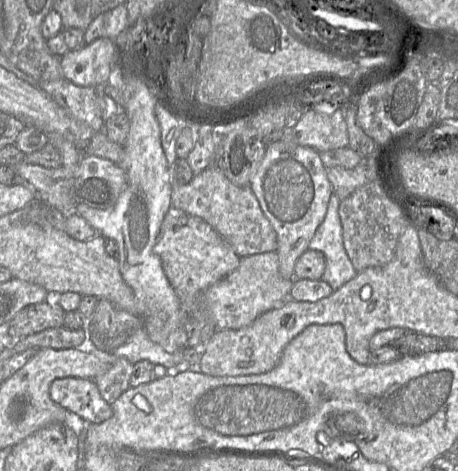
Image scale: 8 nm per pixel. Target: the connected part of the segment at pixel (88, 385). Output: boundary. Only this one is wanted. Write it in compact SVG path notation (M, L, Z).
M66 377L50 385L51 399L80 417L86 424L102 423L113 416L113 410L100 394L94 380Z

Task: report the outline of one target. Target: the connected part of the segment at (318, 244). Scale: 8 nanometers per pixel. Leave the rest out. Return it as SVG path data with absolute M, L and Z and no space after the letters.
M332 193L324 221L321 223L308 245L308 249L320 251L324 254L326 259L326 268L321 280L327 282L333 291L341 288L345 283L352 280L358 273L344 248L342 225L338 211L340 202L339 198Z

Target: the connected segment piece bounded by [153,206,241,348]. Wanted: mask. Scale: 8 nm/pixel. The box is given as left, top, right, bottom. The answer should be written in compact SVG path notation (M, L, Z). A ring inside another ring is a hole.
M172 206L162 221L153 252L160 257L165 275L179 297L184 311L188 313L188 347L203 348L217 328L202 306L200 296L209 286L234 271L241 258L209 224Z

